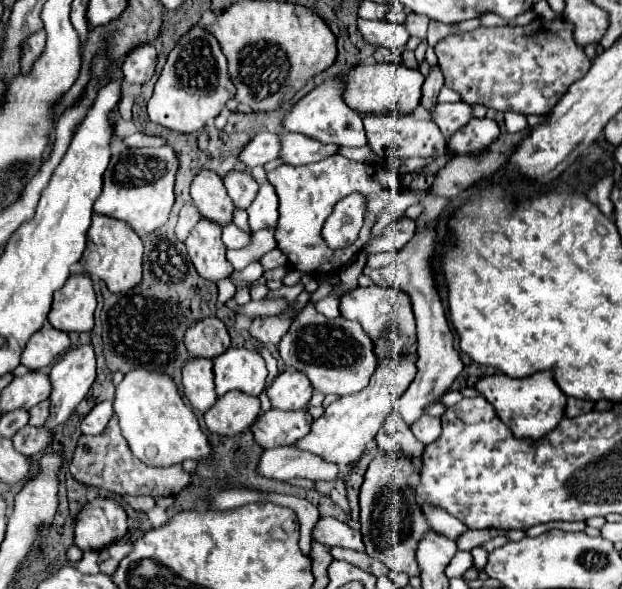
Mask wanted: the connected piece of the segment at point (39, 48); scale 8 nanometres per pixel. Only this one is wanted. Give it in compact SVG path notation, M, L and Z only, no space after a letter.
M44 29L28 37L28 41L22 47L22 59L20 59L20 69L24 75L32 71L34 61L42 55L44 47L46 47L46 31Z

